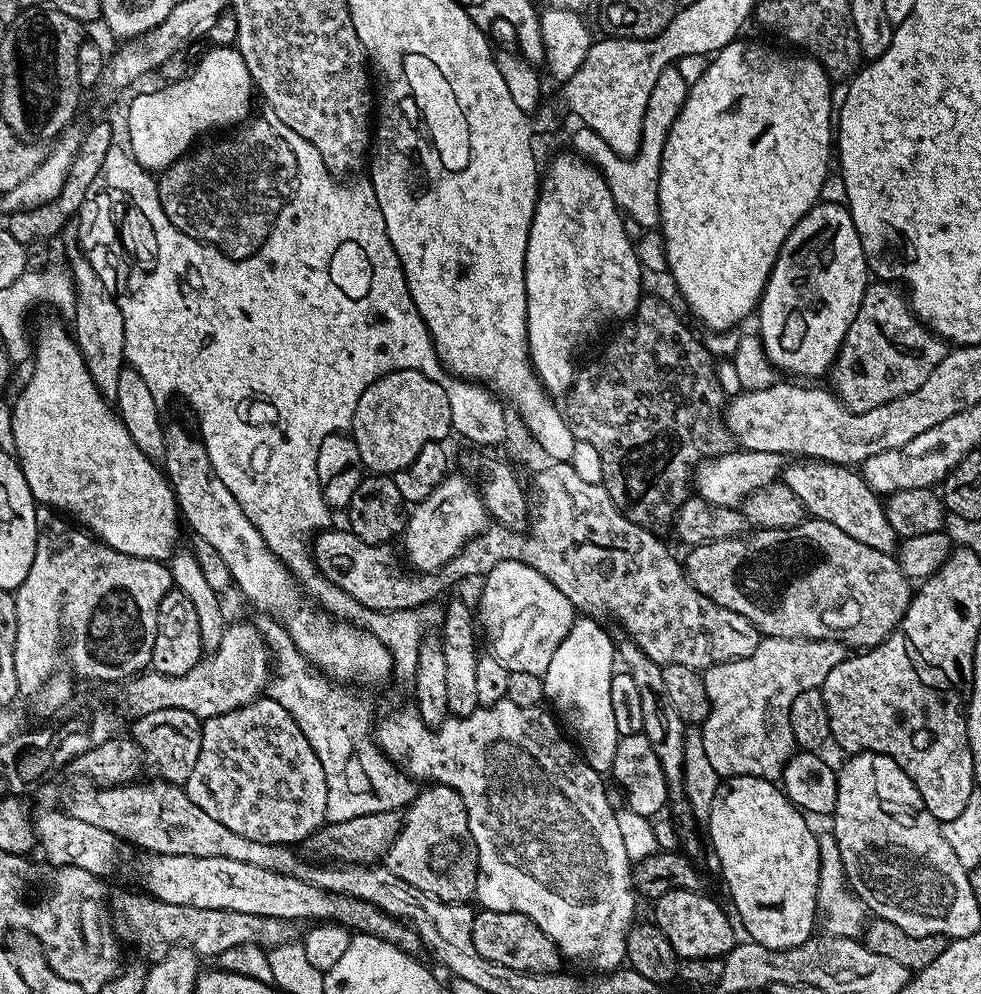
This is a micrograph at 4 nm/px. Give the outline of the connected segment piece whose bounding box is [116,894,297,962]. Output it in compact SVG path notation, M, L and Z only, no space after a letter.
M124 894L116 900L116 928L124 940L137 944L148 952L149 961L159 962L170 949L181 944L190 946L201 958L217 958L231 947L257 944L265 950L291 944L297 939L293 921L279 920L269 916L242 914L234 910L206 910L194 906L174 906L154 900L147 894L130 896Z

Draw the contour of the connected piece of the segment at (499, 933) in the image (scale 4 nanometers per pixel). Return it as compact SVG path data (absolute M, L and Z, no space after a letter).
M476 912L472 927L474 950L482 954L490 962L498 962L498 966L510 966L510 970L519 972L558 972L562 968L560 948L526 914L517 912Z

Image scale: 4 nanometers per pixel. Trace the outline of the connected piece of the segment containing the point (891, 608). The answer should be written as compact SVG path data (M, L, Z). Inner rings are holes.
M811 518L786 530L765 528L734 540L697 544L689 552L686 571L691 584L718 606L742 614L764 638L836 640L852 650L874 648L900 625L914 595L895 555L857 542L830 522Z

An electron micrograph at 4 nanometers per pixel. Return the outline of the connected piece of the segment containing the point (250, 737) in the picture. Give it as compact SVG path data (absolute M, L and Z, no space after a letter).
M261 698L255 700L253 704L235 708L226 714L218 714L214 718L203 721L200 733L202 734L202 746L198 750L198 762L194 762L194 770L190 770L186 791L190 802L194 802L194 806L199 806L201 810L206 810L206 814L210 814L210 818L222 822L222 826L234 830L234 834L242 834L242 838L250 838L254 842L263 844L283 844L285 846L296 846L299 840L300 843L307 841L308 837L315 834L325 823L326 774L322 770L322 762L318 762L318 754L314 754L314 746L310 746L310 742L306 742L306 734L302 734L302 730L298 730L298 722L294 722L294 718L290 718L290 714L286 710L282 710L282 706L278 706L278 702L274 702L270 698Z

